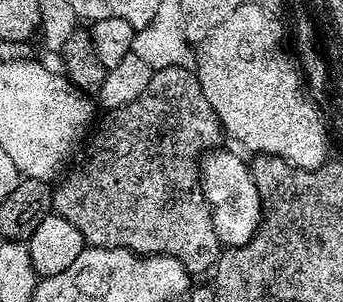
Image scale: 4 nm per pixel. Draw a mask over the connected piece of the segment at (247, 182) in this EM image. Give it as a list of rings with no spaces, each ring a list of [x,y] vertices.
[[[217,148],[204,155],[199,166],[199,185],[209,206],[209,215],[215,224],[215,232],[219,236],[222,247],[242,246],[257,235],[261,226],[261,197],[255,188],[255,180],[248,177],[237,158],[228,156],[227,148]]]

